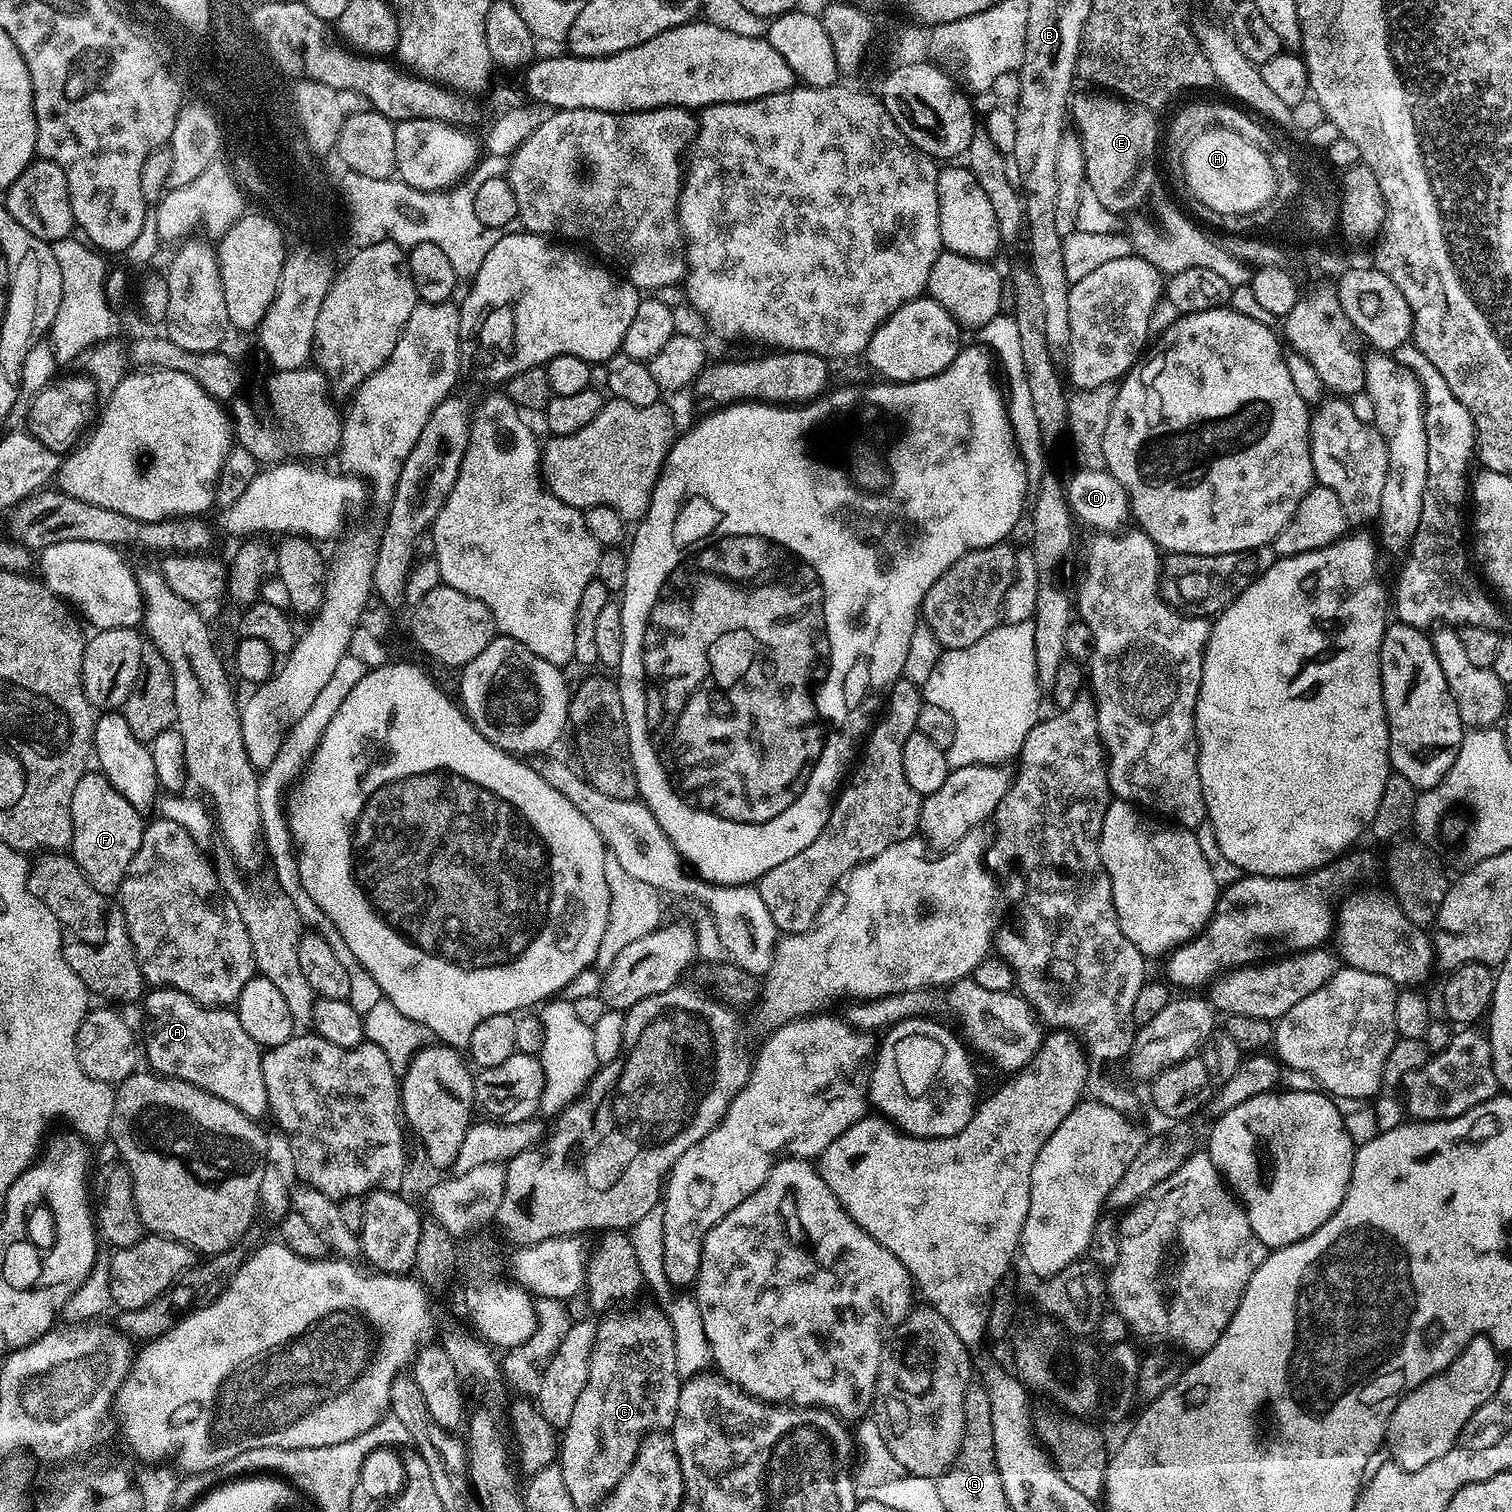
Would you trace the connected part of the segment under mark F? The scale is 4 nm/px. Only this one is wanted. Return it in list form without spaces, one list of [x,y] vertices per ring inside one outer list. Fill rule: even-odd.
[[[89,770],[74,786],[74,798],[70,802],[72,811],[72,843],[70,856],[84,872],[92,886],[101,894],[115,897],[122,886],[122,878],[126,878],[126,870],[130,870],[130,862],[134,862],[134,854],[138,854],[138,846],[142,846],[142,834],[146,820],[142,813],[110,782],[99,770]]]

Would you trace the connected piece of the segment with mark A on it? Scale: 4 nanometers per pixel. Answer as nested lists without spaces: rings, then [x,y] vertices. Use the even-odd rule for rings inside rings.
[[[152,988],[151,991],[143,997],[142,1005],[144,1004],[144,1016],[148,1019],[148,1037],[144,1040],[144,1050],[142,1052],[148,1055],[147,1067],[151,1071],[161,1075],[169,1076],[175,1080],[182,1082],[190,1082],[194,1086],[198,1086],[202,1090],[206,1090],[210,1094],[217,1096],[222,1102],[230,1102],[230,1106],[234,1106],[238,1110],[242,1110],[242,1114],[246,1114],[250,1119],[259,1121],[260,1115],[265,1115],[268,1112],[268,1091],[266,1090],[266,1082],[262,1078],[262,1049],[259,1044],[254,1042],[254,1038],[250,1038],[250,1034],[246,1034],[246,1030],[242,1030],[240,1019],[236,1017],[235,1011],[229,1010],[224,1006],[205,1006],[200,1004],[194,998],[190,998],[186,994],[182,994],[173,988]]]

